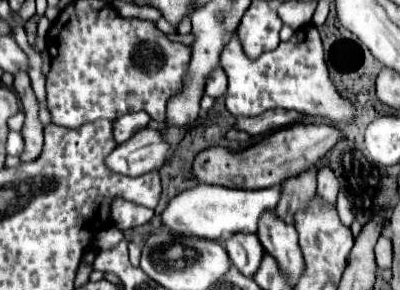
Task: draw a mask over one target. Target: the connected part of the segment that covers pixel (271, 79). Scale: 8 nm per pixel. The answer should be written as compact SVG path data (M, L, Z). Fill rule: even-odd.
M313 23L295 31L287 43L279 43L277 49L263 53L257 61L245 57L239 37L233 33L221 53L221 67L229 79L225 105L233 117L257 117L267 109L283 105L283 109L293 109L303 115L325 117L335 125L349 125L355 119L353 103L343 99L329 79L323 45Z

